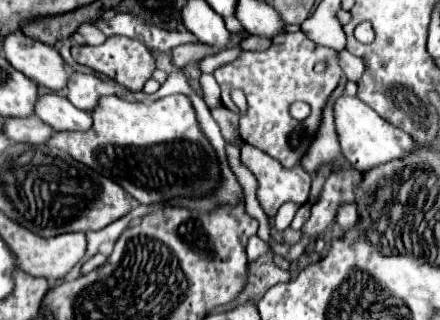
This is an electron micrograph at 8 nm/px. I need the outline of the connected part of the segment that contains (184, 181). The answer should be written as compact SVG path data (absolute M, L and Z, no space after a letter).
M176 94L160 98L152 104L126 102L118 96L102 96L96 110L92 110L94 124L86 132L54 132L46 142L68 152L74 160L90 166L92 170L108 176L120 184L134 200L140 204L168 204L174 198L204 198L218 190L222 182L220 162L216 160L216 150L208 144L208 138L200 132L194 106L188 96Z

